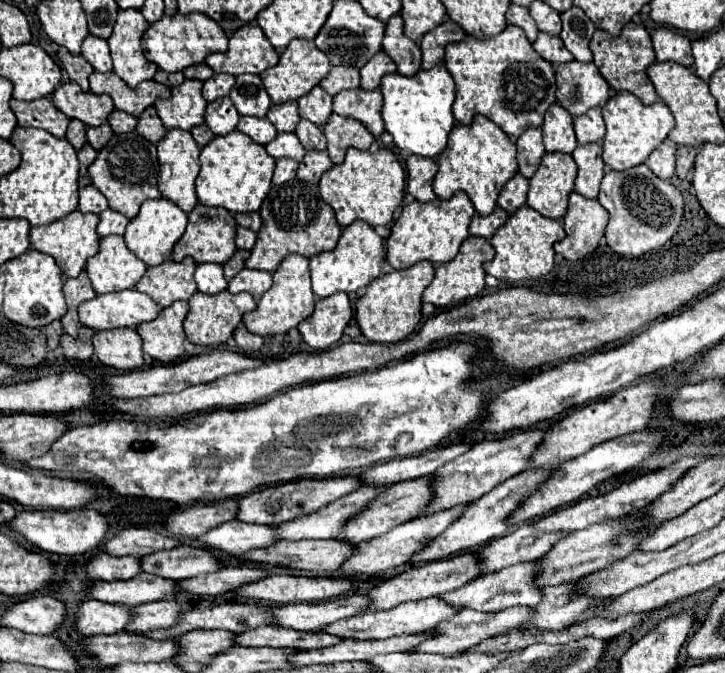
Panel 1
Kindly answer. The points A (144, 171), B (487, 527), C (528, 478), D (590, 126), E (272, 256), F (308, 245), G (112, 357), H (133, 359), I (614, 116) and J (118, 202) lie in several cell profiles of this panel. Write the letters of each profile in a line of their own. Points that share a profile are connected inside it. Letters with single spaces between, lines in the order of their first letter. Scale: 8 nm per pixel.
A J
B C
D
E F
G H
I

